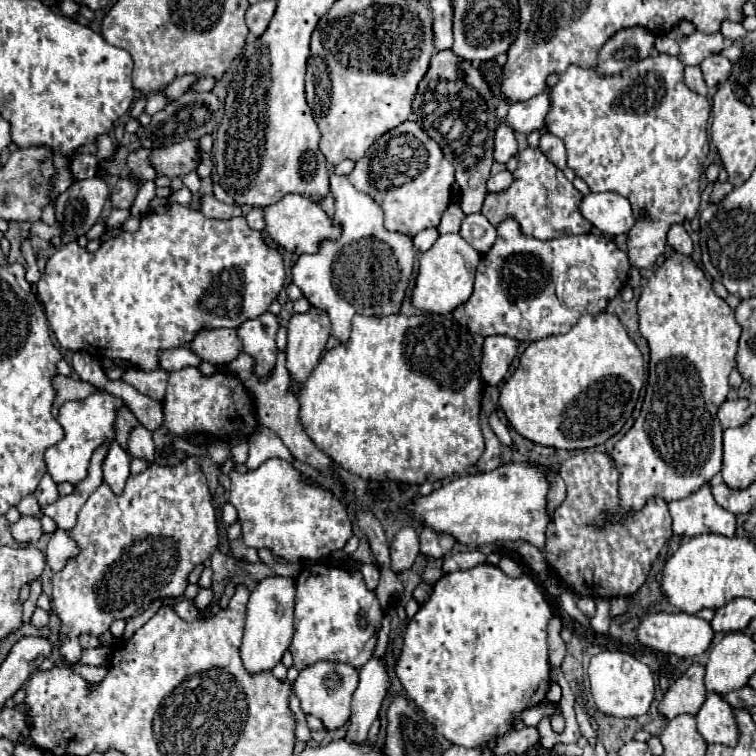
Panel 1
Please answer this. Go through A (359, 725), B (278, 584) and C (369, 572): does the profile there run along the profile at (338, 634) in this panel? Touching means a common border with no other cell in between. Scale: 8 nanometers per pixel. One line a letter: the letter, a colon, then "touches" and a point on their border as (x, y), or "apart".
A: touches (366, 663)
B: touches (293, 614)
C: touches (365, 582)

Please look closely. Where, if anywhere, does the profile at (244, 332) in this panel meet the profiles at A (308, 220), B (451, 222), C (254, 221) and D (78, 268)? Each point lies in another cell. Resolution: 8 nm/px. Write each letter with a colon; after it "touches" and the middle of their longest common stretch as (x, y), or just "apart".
A: apart
B: apart
C: apart
D: touches (251, 318)

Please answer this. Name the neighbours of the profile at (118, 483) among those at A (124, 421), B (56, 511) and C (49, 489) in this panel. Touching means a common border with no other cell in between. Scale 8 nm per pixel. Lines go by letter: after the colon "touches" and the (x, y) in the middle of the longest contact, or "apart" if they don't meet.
A: touches (120, 444)
B: touches (104, 460)
C: apart

